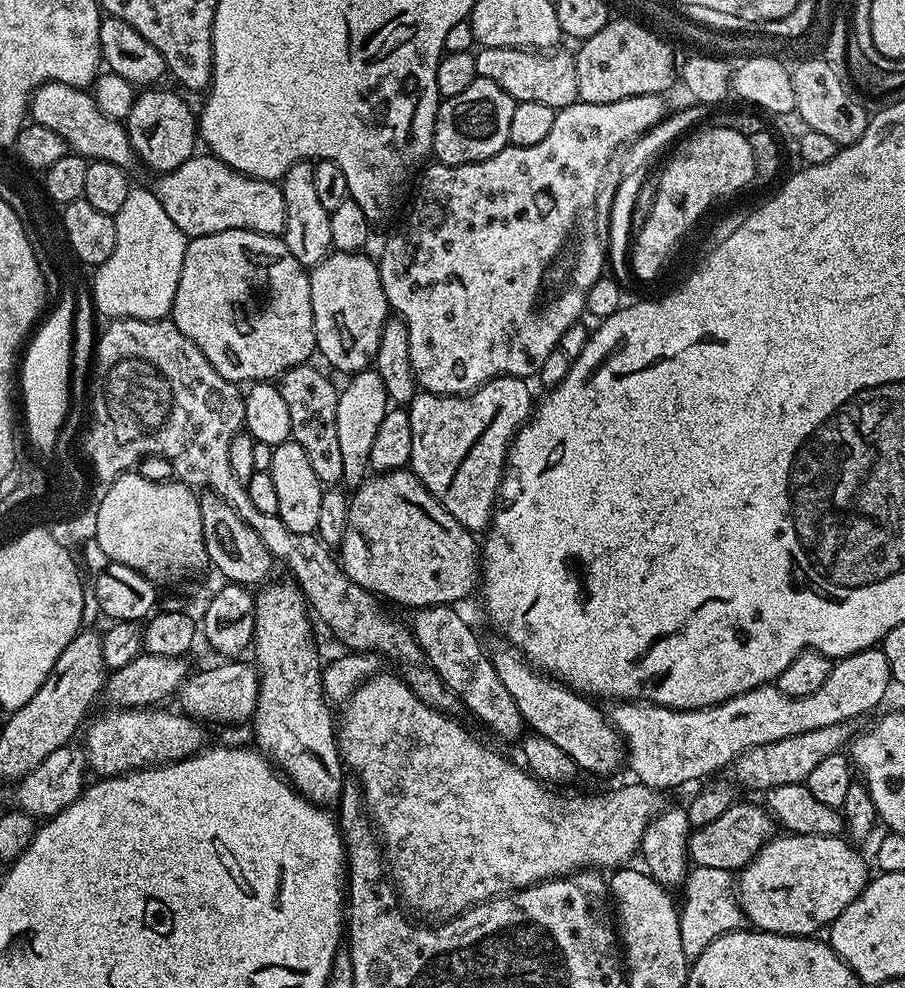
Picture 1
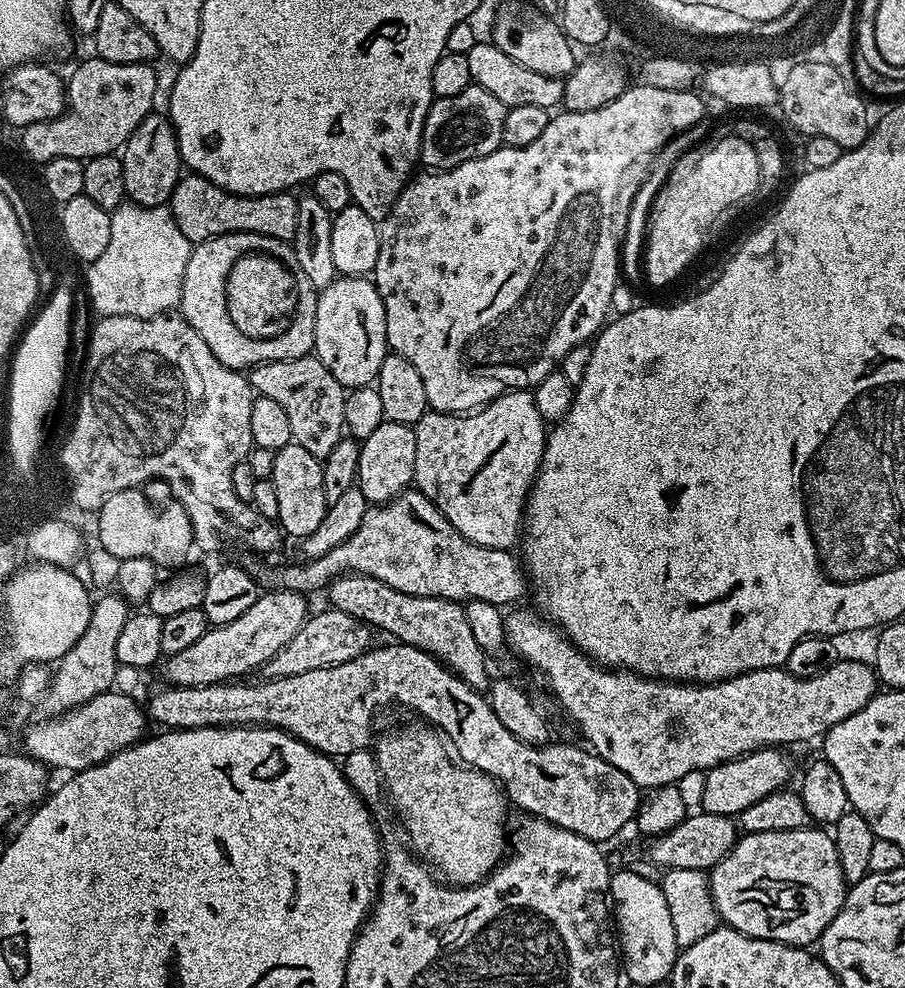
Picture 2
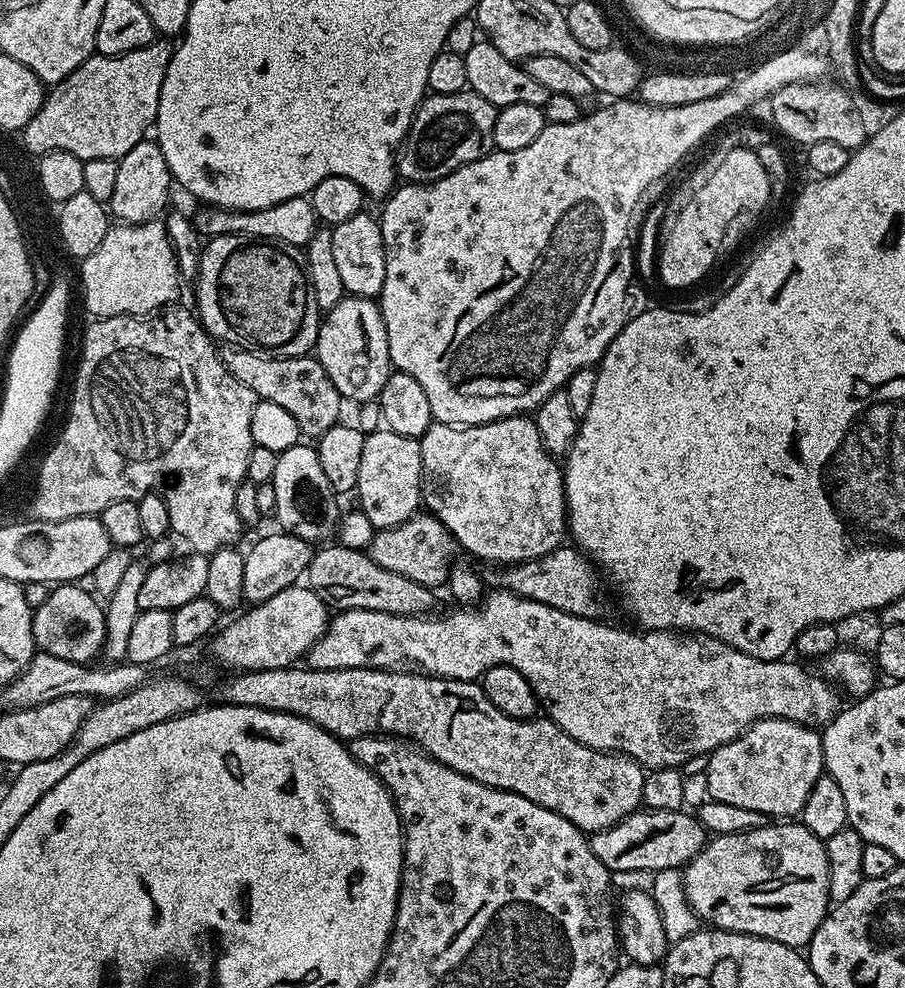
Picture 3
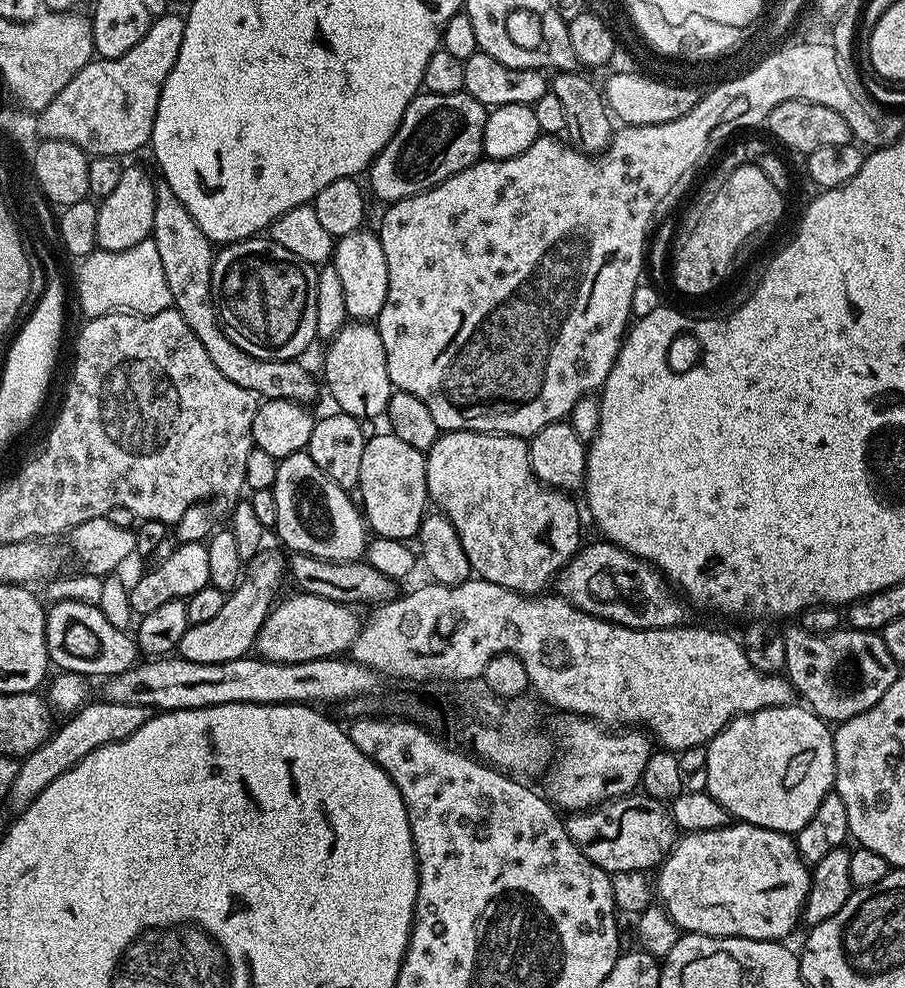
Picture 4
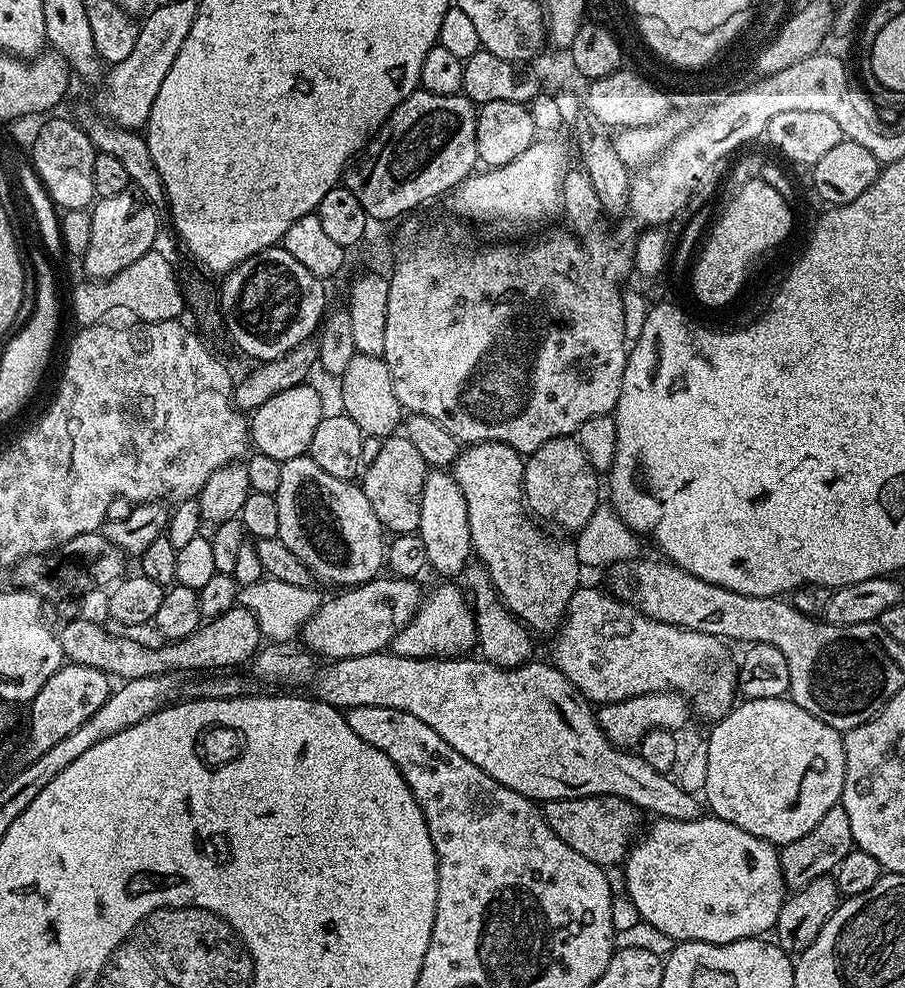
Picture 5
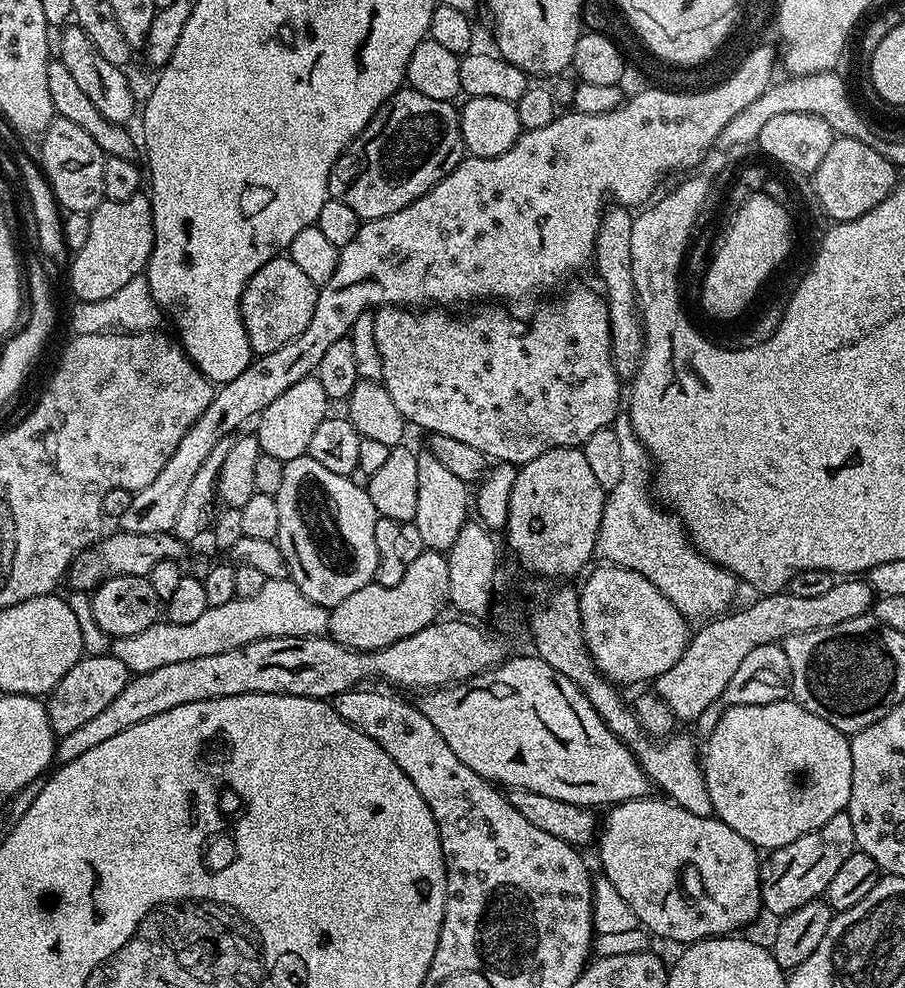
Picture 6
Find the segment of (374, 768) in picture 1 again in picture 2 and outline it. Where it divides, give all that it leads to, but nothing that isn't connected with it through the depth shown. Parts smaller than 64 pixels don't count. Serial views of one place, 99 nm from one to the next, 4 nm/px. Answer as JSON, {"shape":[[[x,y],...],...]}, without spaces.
{"shape":[[[415,723],[408,724],[405,728],[396,728],[393,732],[386,733],[381,740],[379,737],[375,741],[376,761],[384,776],[387,795],[392,795],[392,804],[408,831],[407,843],[421,860],[431,865],[441,877],[448,876],[444,878],[449,885],[479,884],[505,859],[504,847],[507,844],[509,847],[510,836],[509,833],[508,836],[504,833],[504,823],[508,820],[510,801],[493,776],[457,762],[443,735],[431,724]]]}

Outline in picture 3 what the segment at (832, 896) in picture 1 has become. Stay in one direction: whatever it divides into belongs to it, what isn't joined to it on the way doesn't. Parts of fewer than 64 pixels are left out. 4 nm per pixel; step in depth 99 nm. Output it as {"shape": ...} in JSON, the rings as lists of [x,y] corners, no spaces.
{"shape":[[[768,822],[762,828],[709,839],[704,849],[684,865],[682,879],[686,898],[697,917],[708,923],[705,925],[726,932],[761,936],[797,950],[811,942],[812,935],[830,911],[830,866],[824,841],[799,822]]]}

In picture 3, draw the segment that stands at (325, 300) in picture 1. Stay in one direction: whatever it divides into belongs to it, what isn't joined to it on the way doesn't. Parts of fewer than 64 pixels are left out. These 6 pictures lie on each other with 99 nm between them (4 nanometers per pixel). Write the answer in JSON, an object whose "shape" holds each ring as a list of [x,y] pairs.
{"shape":[[[345,295],[344,299],[338,302],[338,306],[327,309],[326,315],[320,321],[320,333],[316,339],[314,355],[345,401],[376,400],[382,386],[386,386],[386,378],[394,371],[379,303],[366,296]]]}

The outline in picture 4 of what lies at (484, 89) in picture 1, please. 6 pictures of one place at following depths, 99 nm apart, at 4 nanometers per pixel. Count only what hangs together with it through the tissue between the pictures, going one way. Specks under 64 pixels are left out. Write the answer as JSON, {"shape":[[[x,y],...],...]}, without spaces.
{"shape":[[[421,91],[406,106],[406,114],[390,142],[378,153],[366,173],[367,187],[385,205],[397,204],[402,198],[422,194],[446,178],[466,170],[481,159],[482,134],[488,112],[485,105],[467,92],[434,94]]]}

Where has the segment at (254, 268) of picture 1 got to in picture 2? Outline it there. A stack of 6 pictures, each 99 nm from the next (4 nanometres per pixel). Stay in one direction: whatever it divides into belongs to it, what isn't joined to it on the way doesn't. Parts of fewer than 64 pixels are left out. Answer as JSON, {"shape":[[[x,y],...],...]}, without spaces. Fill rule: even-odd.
{"shape":[[[231,232],[199,241],[186,262],[182,294],[178,305],[183,316],[210,346],[210,354],[222,366],[250,370],[262,362],[302,358],[313,351],[316,343],[317,289],[302,274],[302,266],[291,243],[257,232]],[[256,252],[256,288],[231,300],[228,275],[243,256]]]}

